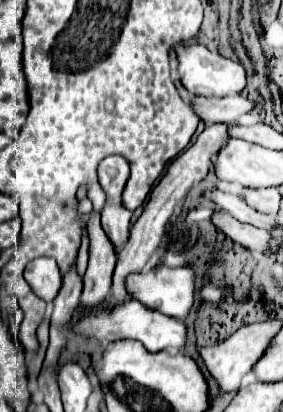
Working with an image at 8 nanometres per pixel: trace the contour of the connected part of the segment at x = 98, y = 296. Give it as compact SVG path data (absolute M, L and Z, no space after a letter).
M92 211L86 223L86 231L90 239L88 245L90 257L88 257L88 269L82 277L84 281L84 291L80 299L82 309L106 303L106 295L112 285L112 273L116 265L116 249L100 225L100 213Z

